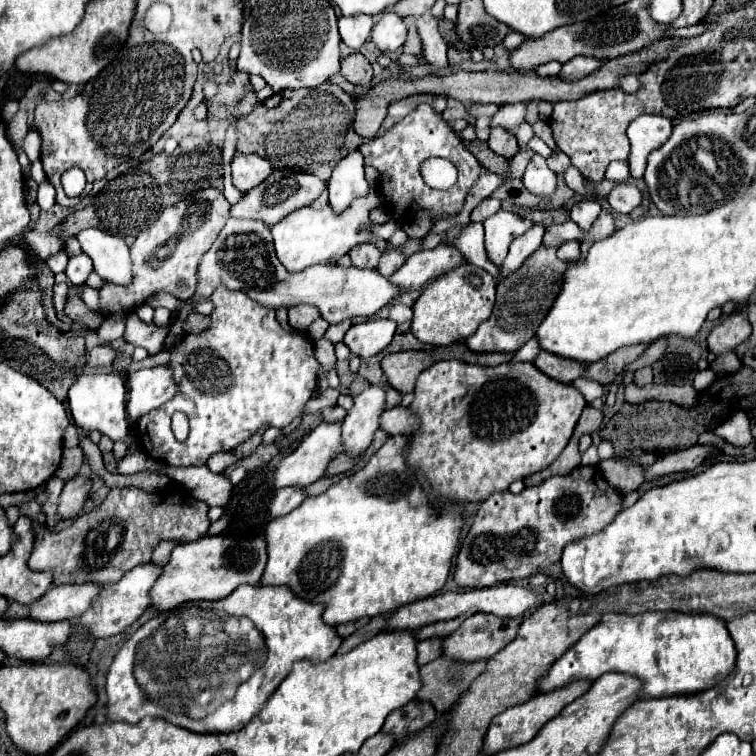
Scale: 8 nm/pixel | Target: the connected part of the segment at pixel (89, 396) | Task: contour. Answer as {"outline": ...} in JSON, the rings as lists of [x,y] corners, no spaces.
{"outline":[[[95,374],[95,376],[81,376],[77,382],[69,388],[69,408],[73,414],[73,420],[85,430],[99,430],[101,434],[109,436],[111,440],[125,440],[131,444],[129,428],[127,428],[127,414],[125,414],[125,380],[121,374]]]}

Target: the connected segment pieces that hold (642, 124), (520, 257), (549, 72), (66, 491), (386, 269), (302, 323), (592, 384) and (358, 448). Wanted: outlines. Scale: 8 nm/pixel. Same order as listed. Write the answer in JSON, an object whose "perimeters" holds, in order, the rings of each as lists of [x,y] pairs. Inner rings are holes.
{"perimeters":[[[[643,114],[629,124],[627,136],[631,140],[629,166],[633,178],[643,178],[647,156],[657,150],[673,132],[673,120],[661,114]]],[[[531,226],[525,234],[517,236],[517,238],[511,242],[509,254],[507,254],[505,262],[499,266],[501,278],[505,278],[505,276],[509,276],[511,272],[515,272],[515,270],[523,264],[523,260],[541,246],[543,232],[545,232],[543,226]]],[[[553,60],[553,62],[547,62],[547,64],[539,66],[539,68],[535,68],[535,72],[541,74],[541,76],[557,76],[561,72],[561,68],[563,68],[563,64]]],[[[73,476],[71,480],[67,480],[59,496],[59,510],[57,510],[59,518],[75,518],[81,512],[89,492],[91,492],[91,478]]],[[[389,248],[389,250],[385,250],[383,256],[381,256],[381,264],[379,264],[377,272],[381,272],[383,276],[391,276],[401,264],[405,264],[405,260],[407,260],[407,256],[405,256],[401,250]]],[[[299,304],[289,308],[289,324],[295,330],[307,330],[313,320],[317,320],[321,314],[315,306],[311,304]]],[[[579,378],[575,382],[575,386],[579,388],[579,392],[585,396],[587,402],[593,402],[595,398],[601,398],[603,396],[603,386],[595,380],[589,380],[589,378]]],[[[385,384],[369,386],[357,398],[353,408],[343,420],[343,442],[345,454],[353,458],[361,456],[379,430],[379,418],[385,410]]]]}

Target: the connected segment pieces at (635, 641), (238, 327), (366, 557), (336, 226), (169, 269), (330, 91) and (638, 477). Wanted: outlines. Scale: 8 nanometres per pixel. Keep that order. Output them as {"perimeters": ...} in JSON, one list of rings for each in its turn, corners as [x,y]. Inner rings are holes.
{"perimeters":[[[[611,612],[551,666],[549,674],[539,680],[539,692],[551,692],[581,678],[597,680],[605,672],[623,672],[643,680],[643,696],[661,698],[669,694],[693,694],[713,688],[727,678],[735,668],[735,660],[737,650],[727,624],[713,614]]],[[[215,290],[211,302],[215,304],[215,312],[211,314],[211,328],[201,334],[189,334],[185,336],[171,354],[169,366],[173,368],[173,376],[177,380],[177,396],[157,410],[151,410],[143,420],[145,430],[143,438],[149,438],[149,456],[153,460],[165,462],[169,466],[203,466],[209,456],[217,452],[229,452],[235,450],[239,444],[243,444],[247,438],[251,438],[263,424],[285,428],[303,414],[303,408],[307,400],[315,394],[317,388],[317,358],[313,342],[293,330],[285,330],[277,318],[275,312],[253,298],[249,298],[245,292],[233,292],[233,290]],[[173,412],[185,412],[191,422],[189,436],[179,442],[175,440],[171,432],[171,416]]],[[[391,436],[363,470],[339,480],[319,496],[305,498],[305,502],[289,514],[273,518],[265,528],[269,562],[261,584],[289,586],[303,600],[327,604],[323,620],[331,626],[363,616],[373,618],[387,614],[403,604],[439,592],[447,582],[457,552],[463,510],[457,510],[457,506],[443,510],[433,508],[425,494],[423,480],[407,466],[405,444],[405,436]]],[[[371,188],[365,196],[355,198],[347,210],[341,214],[333,212],[331,206],[325,208],[311,208],[303,206],[299,210],[293,210],[287,214],[281,222],[271,226],[271,234],[275,240],[275,252],[281,264],[289,272],[305,270],[307,266],[315,264],[335,264],[343,254],[347,254],[351,248],[369,242],[371,234],[371,210],[379,208],[383,204],[383,198],[377,188]]],[[[205,188],[189,200],[169,206],[159,214],[159,218],[143,232],[137,234],[131,250],[133,280],[127,286],[117,286],[107,282],[99,288],[101,306],[109,310],[109,316],[129,316],[153,294],[167,292],[179,300],[189,300],[197,286],[197,266],[205,250],[217,240],[221,226],[229,218],[229,202],[217,188]]],[[[331,82],[317,88],[283,90],[261,102],[249,116],[239,120],[237,150],[263,156],[275,170],[289,168],[293,172],[309,172],[327,180],[333,166],[345,154],[363,144],[357,142],[359,136],[353,132],[353,120],[353,96]]],[[[611,456],[607,460],[601,460],[599,466],[607,482],[611,482],[611,486],[617,486],[623,496],[637,490],[645,482],[643,476],[645,470],[641,470],[637,464],[627,466],[625,462],[621,462],[621,456]]]]}

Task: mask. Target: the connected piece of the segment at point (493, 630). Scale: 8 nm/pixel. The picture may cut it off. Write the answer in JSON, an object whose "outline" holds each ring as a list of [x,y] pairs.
{"outline":[[[479,612],[445,638],[443,656],[465,662],[487,660],[517,636],[521,622],[523,618],[499,618],[495,614]]]}

